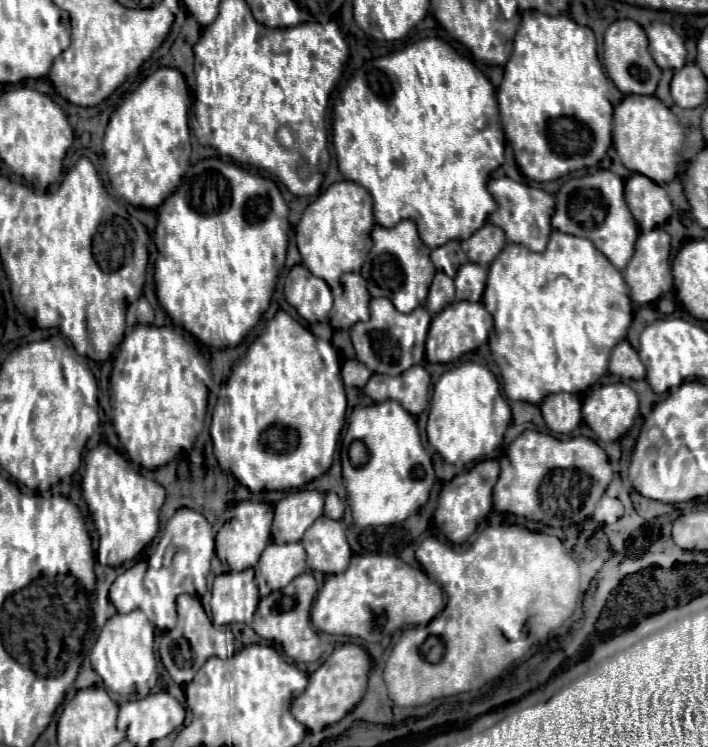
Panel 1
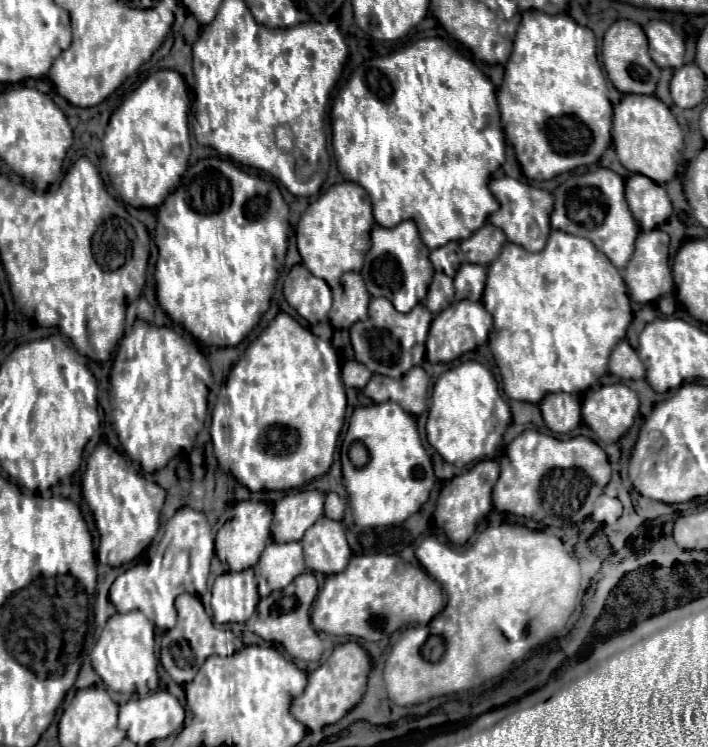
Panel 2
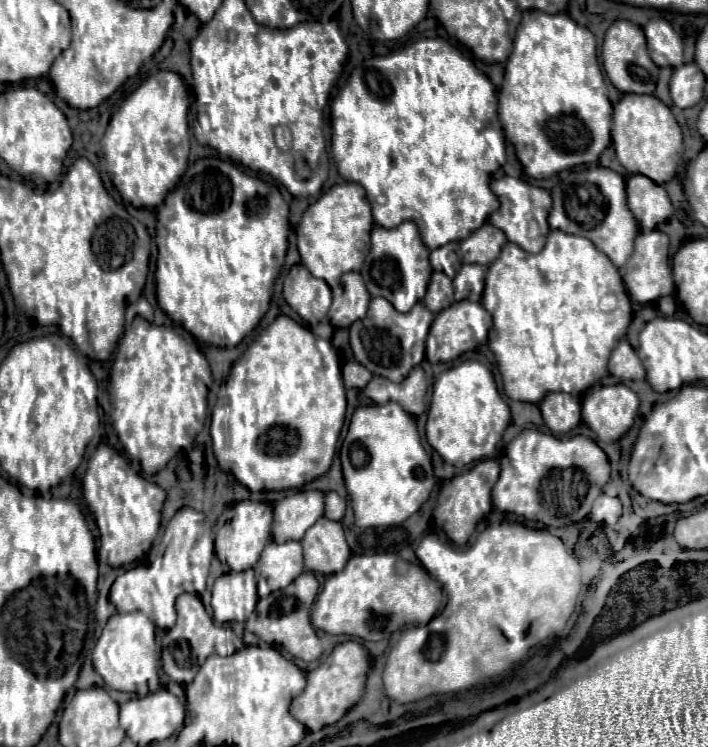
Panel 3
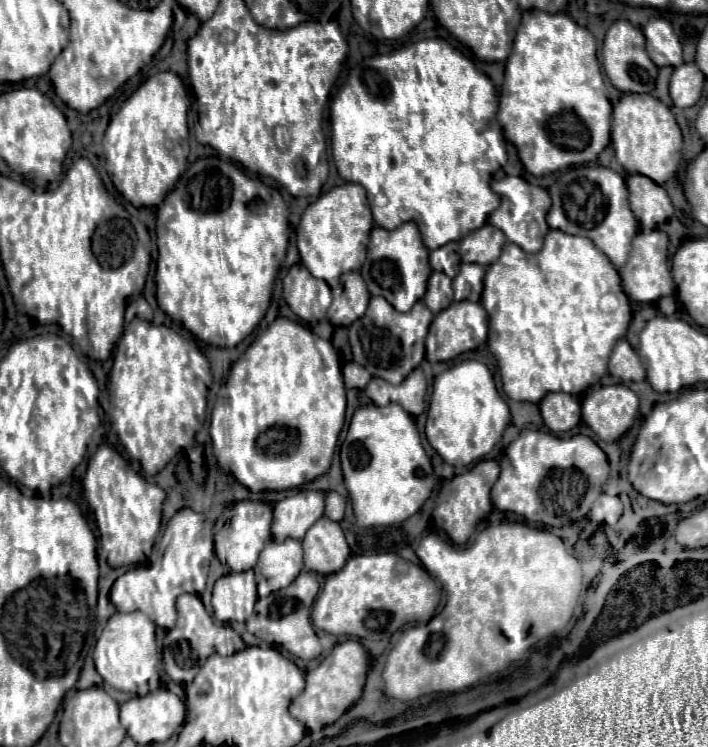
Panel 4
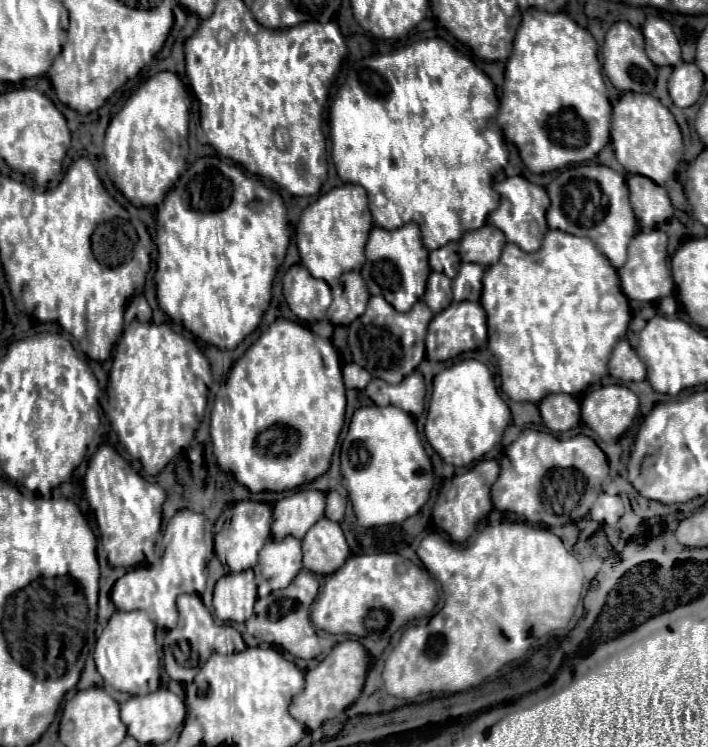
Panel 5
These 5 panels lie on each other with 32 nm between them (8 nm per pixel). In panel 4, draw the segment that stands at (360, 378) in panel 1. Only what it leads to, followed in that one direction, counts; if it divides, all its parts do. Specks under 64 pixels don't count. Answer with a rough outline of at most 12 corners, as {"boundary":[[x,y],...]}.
{"boundary":[[348,362],[342,368],[346,388],[366,388],[372,374]]}

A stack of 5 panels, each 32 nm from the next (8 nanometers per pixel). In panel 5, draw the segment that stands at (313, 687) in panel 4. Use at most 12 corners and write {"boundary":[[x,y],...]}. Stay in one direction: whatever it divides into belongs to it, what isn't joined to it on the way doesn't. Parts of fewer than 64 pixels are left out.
{"boundary":[[344,640],[312,670],[290,714],[310,730],[364,688],[370,654]]}

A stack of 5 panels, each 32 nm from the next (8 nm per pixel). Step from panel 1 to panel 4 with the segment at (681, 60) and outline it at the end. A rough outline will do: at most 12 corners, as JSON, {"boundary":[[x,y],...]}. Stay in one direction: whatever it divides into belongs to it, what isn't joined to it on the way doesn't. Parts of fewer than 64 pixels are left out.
{"boundary":[[650,18],[642,28],[656,66],[680,66],[682,44],[672,24]]}

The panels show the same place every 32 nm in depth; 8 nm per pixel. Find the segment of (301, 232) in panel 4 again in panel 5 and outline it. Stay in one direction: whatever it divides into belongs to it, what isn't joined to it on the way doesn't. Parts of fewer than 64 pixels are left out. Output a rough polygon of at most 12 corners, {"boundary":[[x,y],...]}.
{"boundary":[[332,188],[296,226],[302,264],[332,290],[360,270],[368,194]]}

